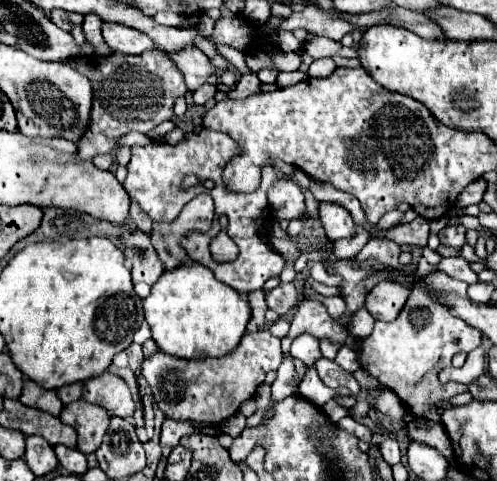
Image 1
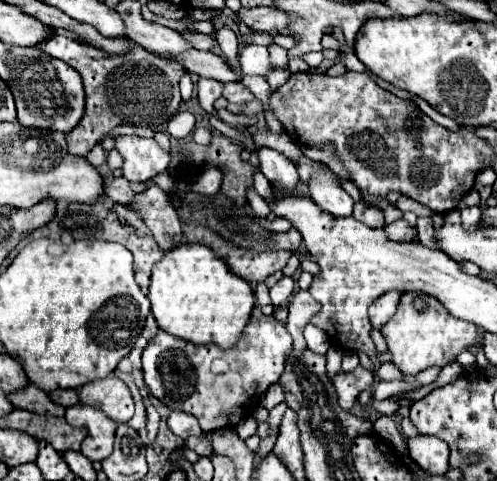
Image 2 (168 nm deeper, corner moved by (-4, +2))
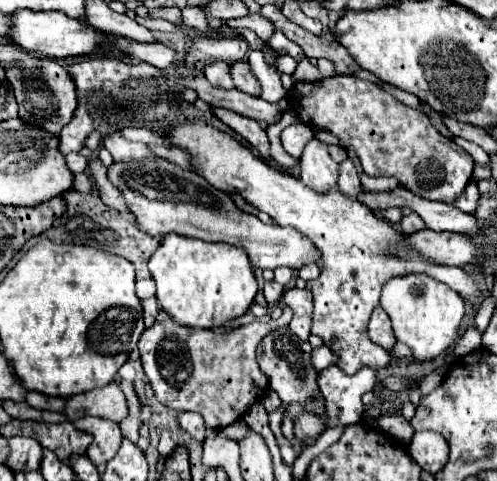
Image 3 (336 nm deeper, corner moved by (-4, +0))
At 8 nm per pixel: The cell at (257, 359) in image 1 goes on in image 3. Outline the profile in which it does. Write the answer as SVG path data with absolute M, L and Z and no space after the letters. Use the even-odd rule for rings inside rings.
M286 305L282 309L284 313L280 319L254 321L250 325L222 331L178 327L160 311L156 323L146 329L138 341L140 361L156 399L176 411L200 413L208 429L220 431L226 425L240 421L268 389L268 379L258 365L256 351L270 331L290 323L292 311Z

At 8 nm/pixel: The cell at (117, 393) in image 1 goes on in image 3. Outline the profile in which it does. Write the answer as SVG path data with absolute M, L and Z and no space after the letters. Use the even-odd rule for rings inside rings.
M112 381L100 389L68 397L64 413L70 421L82 415L94 415L94 417L104 417L114 423L120 423L128 417L128 403L120 387Z

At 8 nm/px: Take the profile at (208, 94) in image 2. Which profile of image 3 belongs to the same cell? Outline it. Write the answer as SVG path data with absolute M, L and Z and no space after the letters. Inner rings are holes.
M216 61L216 63L204 67L204 75L206 75L206 79L208 79L214 87L220 87L220 89L232 89L234 83L232 83L232 79L230 79L228 67L230 67L230 65L224 63L224 61Z

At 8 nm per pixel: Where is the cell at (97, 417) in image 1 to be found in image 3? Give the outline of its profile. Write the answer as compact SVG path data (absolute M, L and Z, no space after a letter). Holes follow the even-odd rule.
M90 415L76 419L72 423L76 429L88 431L94 437L94 441L90 443L90 447L86 451L88 459L94 465L104 465L118 453L118 447L122 441L118 423L112 423L112 421L102 419L102 417L90 417Z

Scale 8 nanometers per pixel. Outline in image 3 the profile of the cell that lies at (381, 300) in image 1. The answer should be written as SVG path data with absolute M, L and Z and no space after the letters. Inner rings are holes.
M380 305L372 311L370 323L368 323L368 337L376 345L384 347L386 351L390 351L390 347L396 343L394 333L392 333L392 327L390 327L390 317L386 315L386 311Z

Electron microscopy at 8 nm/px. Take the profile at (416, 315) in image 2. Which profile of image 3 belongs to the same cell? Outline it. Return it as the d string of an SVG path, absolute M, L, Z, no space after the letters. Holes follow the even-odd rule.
M406 275L390 279L380 297L380 305L392 319L394 337L412 349L412 357L418 363L426 363L448 351L460 337L464 321L464 301L456 291L450 291L444 283L430 279L428 275Z

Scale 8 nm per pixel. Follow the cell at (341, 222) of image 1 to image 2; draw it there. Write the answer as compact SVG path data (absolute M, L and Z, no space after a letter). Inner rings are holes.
M318 169L310 181L310 197L316 205L320 205L324 211L332 213L334 217L348 217L352 215L352 197L342 189L340 179L328 169Z

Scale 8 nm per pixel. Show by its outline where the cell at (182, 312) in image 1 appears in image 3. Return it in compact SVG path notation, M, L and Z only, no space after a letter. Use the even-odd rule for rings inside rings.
M168 235L150 257L148 269L156 281L158 307L182 327L222 327L242 317L258 291L246 253L238 247L226 247L226 243L216 245L200 239L182 239L182 235Z

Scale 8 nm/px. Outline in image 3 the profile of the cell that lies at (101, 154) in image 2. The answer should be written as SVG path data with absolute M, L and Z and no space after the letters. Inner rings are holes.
M74 153L74 155L66 155L66 163L70 167L72 173L82 173L88 169L88 159L80 153Z

